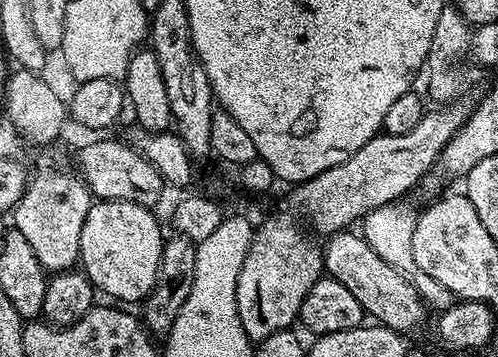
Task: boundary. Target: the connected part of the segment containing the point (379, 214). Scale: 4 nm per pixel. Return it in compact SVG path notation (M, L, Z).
M407 201L390 203L381 209L373 209L363 216L361 234L373 249L373 253L377 253L377 257L381 257L381 261L389 261L389 265L393 265L393 269L397 269L401 274L407 276L411 284L419 291L419 296L423 298L423 302L427 304L428 308L432 312L440 313L453 306L457 300L453 293L449 293L449 289L445 289L445 285L433 281L433 277L429 277L429 273L421 273L421 269L417 269L417 261L413 261L413 229L417 229L419 214L420 212L411 208Z

